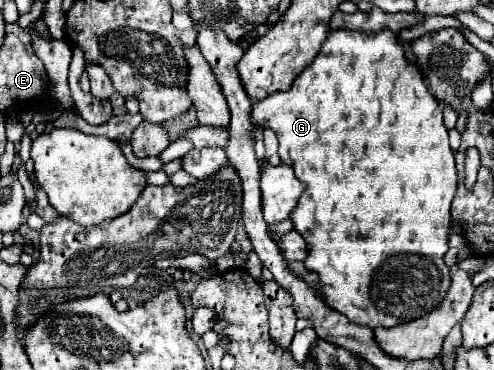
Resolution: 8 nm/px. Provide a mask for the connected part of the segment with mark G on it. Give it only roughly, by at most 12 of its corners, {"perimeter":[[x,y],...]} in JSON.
{"perimeter":[[394,33],[254,103],[306,271],[374,329],[444,301],[442,111]]}

